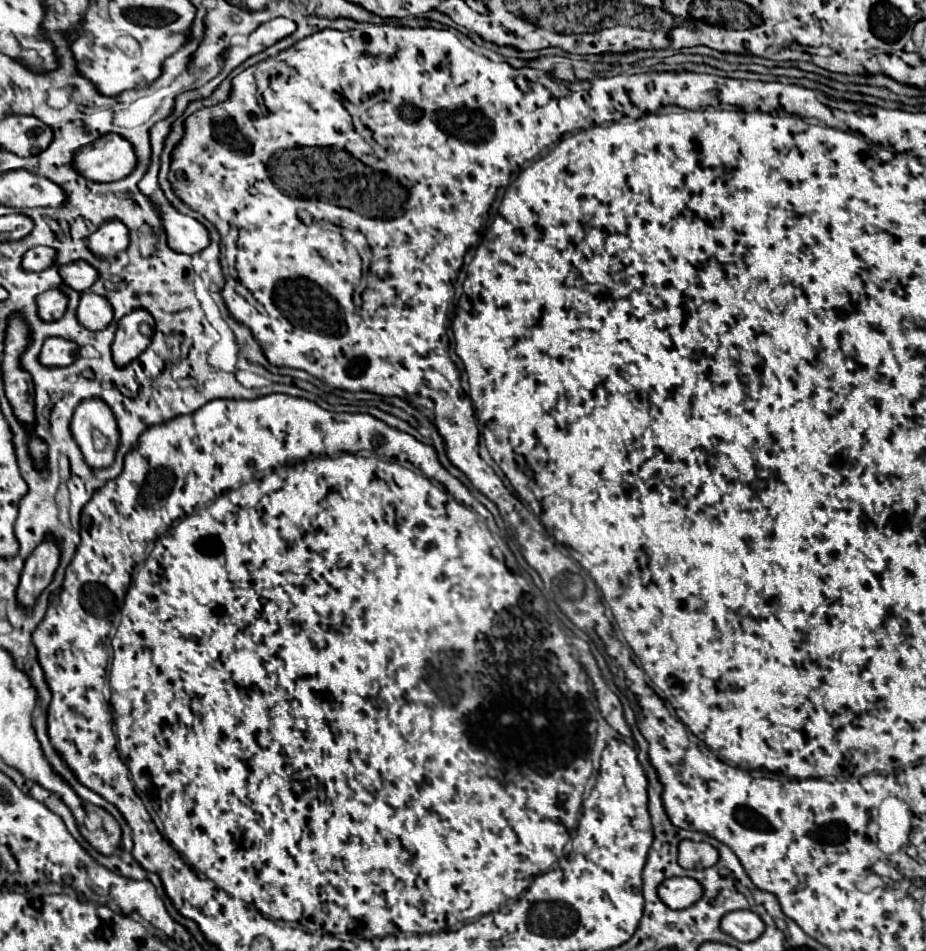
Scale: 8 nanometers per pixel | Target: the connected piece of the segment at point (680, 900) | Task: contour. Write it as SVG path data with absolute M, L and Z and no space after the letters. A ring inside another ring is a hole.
M670 878L662 882L658 888L660 900L674 910L690 908L702 898L702 894L704 894L704 888L694 878Z

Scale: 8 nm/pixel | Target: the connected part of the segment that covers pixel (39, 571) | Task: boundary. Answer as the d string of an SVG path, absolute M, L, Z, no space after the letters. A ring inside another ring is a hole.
M46 538L26 560L18 586L18 602L22 606L32 606L36 602L40 592L52 582L58 564L60 544L54 538Z

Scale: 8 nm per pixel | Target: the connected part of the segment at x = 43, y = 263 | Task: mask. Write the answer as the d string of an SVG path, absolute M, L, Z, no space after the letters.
M36 246L26 252L26 258L22 258L24 270L46 270L56 262L56 250L50 246Z

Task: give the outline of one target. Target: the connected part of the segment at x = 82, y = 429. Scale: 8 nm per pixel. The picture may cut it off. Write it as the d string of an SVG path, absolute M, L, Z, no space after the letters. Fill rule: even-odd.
M100 398L84 400L74 410L70 430L72 430L74 440L78 442L82 454L84 454L84 458L90 466L106 468L114 462L114 456L116 456L118 444L120 444L120 430L118 430L118 422L116 422L112 408L104 400L100 400ZM92 428L98 428L110 440L108 448L102 454L96 452L94 446L92 446L92 436L90 436Z

